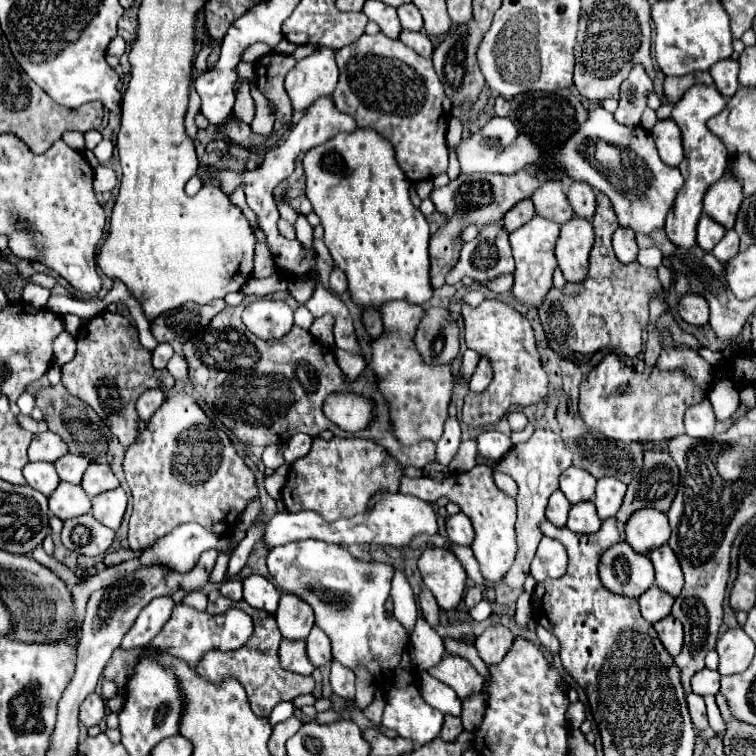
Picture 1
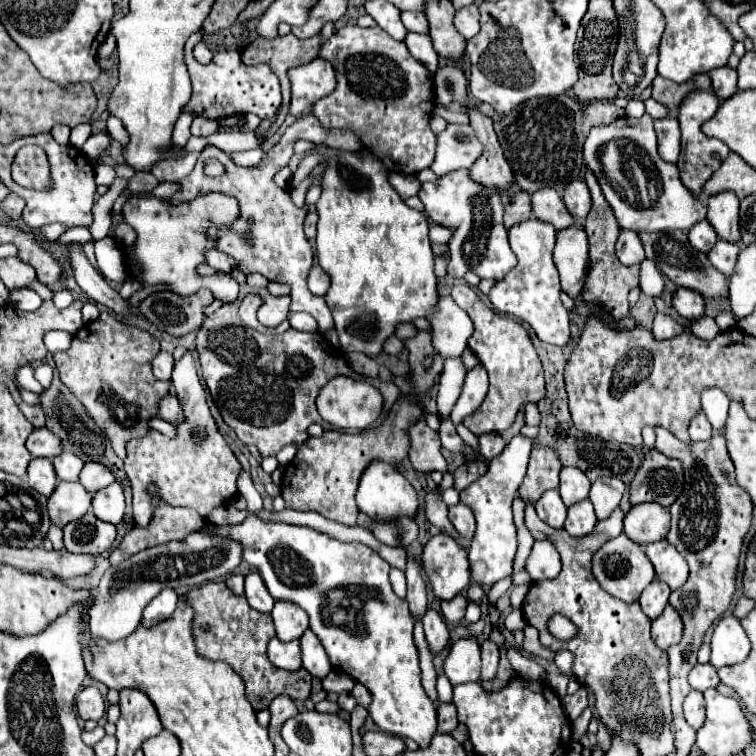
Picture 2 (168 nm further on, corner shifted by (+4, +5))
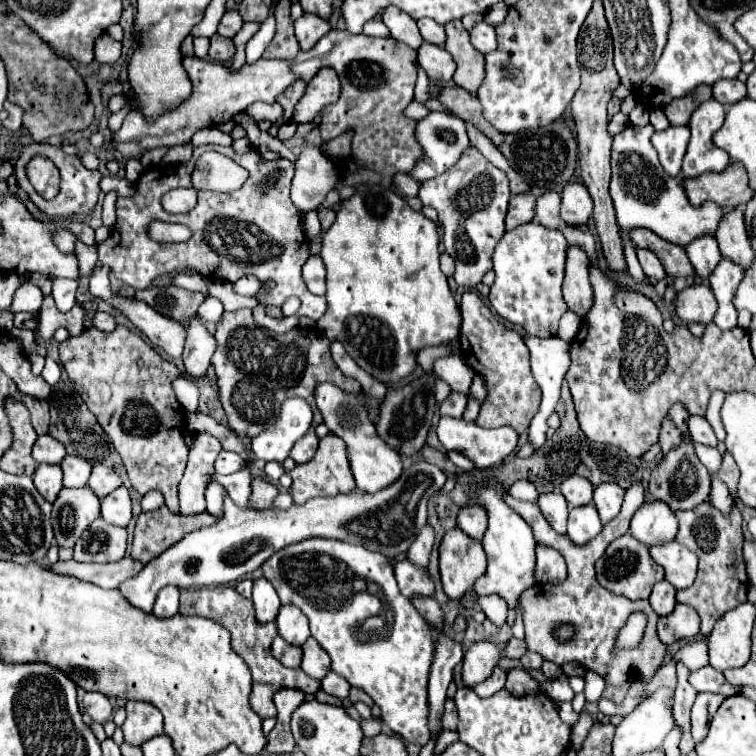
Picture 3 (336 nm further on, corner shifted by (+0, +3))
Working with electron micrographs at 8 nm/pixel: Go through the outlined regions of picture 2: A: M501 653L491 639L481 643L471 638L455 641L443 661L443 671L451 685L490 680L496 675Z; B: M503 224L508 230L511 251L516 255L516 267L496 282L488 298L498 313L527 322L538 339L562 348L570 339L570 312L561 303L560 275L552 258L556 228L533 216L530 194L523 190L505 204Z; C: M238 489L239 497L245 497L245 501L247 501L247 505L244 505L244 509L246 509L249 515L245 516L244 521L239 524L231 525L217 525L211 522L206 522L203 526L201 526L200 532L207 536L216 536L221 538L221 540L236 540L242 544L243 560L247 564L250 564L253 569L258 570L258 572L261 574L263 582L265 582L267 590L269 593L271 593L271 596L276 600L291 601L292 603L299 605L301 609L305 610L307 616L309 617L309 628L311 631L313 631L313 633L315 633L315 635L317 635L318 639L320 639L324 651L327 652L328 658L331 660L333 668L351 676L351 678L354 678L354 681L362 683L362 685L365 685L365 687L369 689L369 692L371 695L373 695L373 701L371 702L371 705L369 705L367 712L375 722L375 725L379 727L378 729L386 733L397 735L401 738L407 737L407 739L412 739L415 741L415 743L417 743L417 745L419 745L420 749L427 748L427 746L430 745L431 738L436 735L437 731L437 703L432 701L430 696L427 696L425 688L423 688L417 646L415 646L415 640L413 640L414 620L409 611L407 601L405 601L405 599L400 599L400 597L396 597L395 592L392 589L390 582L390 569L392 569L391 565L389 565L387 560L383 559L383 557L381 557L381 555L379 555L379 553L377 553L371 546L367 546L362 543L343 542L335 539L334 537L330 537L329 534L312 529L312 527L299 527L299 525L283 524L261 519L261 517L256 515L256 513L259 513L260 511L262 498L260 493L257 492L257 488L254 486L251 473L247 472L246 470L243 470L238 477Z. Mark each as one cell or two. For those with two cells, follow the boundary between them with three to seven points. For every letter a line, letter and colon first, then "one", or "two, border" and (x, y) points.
A: two, border (480, 643), (480, 661), (480, 679)
B: two, border (532, 215), (521, 222), (516, 222), (507, 229)
C: one

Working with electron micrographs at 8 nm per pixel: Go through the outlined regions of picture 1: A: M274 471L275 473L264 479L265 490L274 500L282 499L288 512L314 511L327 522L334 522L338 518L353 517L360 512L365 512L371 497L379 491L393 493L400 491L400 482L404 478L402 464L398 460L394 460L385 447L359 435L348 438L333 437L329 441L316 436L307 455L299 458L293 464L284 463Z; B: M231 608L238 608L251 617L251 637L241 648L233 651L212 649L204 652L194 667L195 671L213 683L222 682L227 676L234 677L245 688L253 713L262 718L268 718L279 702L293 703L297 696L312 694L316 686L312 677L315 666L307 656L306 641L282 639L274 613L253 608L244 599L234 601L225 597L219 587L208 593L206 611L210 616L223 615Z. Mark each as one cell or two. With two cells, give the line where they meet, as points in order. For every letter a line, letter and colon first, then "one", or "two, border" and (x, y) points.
A: two, border (290, 465), (280, 491), (280, 498)
B: two, border (281, 638), (277, 650), (279, 663), (288, 671), (311, 676)

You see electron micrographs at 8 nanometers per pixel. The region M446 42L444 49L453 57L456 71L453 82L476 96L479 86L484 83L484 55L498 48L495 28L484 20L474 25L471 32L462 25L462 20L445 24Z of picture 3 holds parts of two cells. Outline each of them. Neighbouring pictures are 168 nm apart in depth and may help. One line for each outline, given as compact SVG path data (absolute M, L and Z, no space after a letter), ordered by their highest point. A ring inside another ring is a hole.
M462 20L450 21L444 27L447 36L444 49L456 64L452 81L476 96L479 86L484 83L484 55L471 44L470 32L463 27Z
M484 20L474 25L470 32L470 41L482 55L496 51L498 48L495 28L485 23Z

